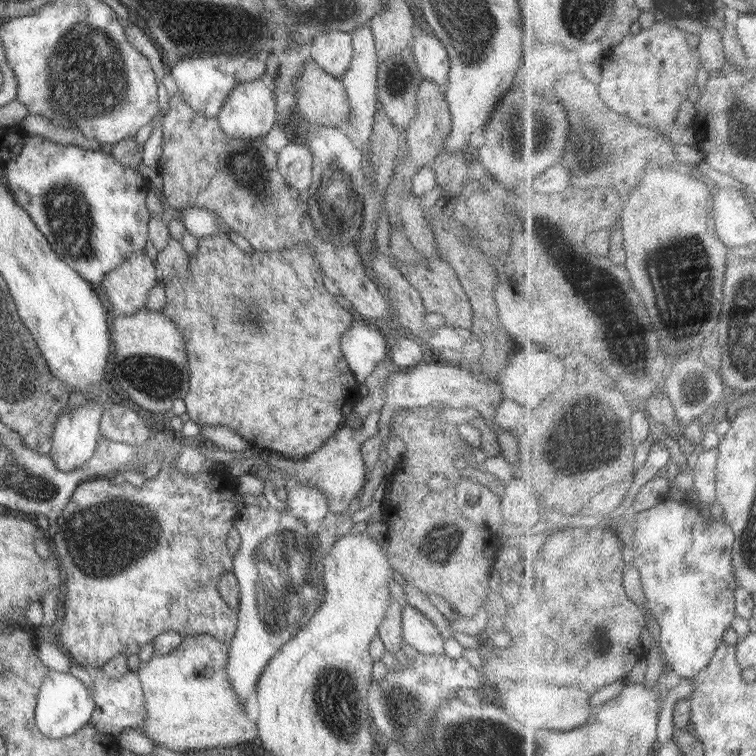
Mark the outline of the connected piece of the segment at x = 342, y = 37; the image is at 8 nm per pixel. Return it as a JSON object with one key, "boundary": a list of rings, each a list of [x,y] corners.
{"boundary":[[[318,32],[314,36],[308,58],[316,61],[322,70],[341,77],[353,59],[353,38],[350,32]]]}

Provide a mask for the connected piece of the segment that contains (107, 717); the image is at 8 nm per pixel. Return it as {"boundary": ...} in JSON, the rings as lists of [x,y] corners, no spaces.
{"boundary":[[[84,665],[84,670],[92,678],[91,695],[94,700],[94,711],[89,723],[96,727],[98,732],[119,735],[124,729],[134,728],[142,731],[142,723],[146,717],[144,708],[144,694],[142,694],[142,682],[133,672],[128,672],[121,677],[110,677],[103,674],[101,668],[96,665]]]}

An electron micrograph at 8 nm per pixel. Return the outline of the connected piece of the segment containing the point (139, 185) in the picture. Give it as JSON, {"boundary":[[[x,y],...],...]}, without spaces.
{"boundary":[[[28,134],[20,154],[8,161],[6,178],[9,184],[7,188],[14,199],[30,215],[52,250],[86,282],[102,282],[104,276],[124,263],[128,255],[134,251],[146,251],[150,220],[150,211],[146,206],[149,181],[136,168],[116,162],[111,154],[102,150],[84,150],[77,145],[62,145]]]}

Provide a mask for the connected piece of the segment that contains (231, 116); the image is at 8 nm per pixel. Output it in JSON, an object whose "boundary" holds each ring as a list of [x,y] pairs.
{"boundary":[[[261,79],[240,82],[228,93],[220,113],[215,118],[225,135],[230,138],[264,138],[276,122],[275,96]]]}

